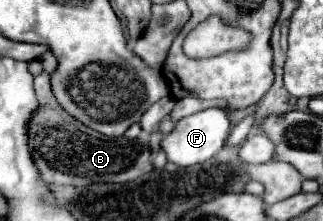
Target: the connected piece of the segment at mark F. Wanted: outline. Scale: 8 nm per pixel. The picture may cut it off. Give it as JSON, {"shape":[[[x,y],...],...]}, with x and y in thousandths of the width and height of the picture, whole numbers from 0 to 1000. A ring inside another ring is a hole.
{"shape":[[[656,484],[656,493],[632,493],[632,502],[613,502],[588,529],[557,538],[545,557],[539,593],[502,620],[495,665],[514,692],[526,738],[539,738],[551,756],[588,756],[588,747],[625,738],[625,729],[650,719],[663,692],[675,692],[693,665],[706,593],[712,593],[712,548],[706,548],[700,502]]]}

